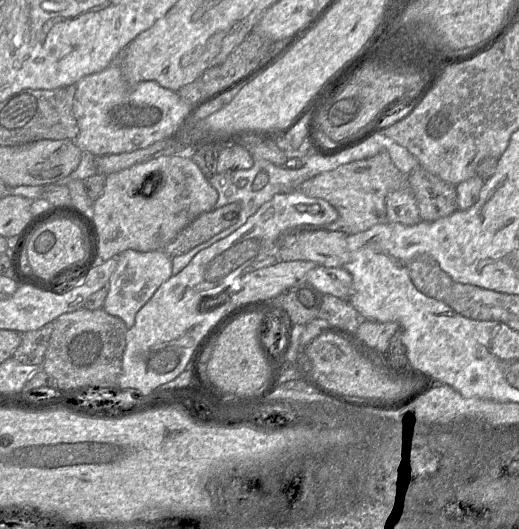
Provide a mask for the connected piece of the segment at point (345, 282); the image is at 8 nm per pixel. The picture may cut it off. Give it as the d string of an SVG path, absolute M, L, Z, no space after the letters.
M318 265L308 271L306 282L319 292L349 300L352 294L352 276L343 267Z

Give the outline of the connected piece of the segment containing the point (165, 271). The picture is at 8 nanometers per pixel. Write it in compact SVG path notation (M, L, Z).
M126 250L117 257L117 267L109 279L108 295L103 309L108 314L122 319L130 329L135 323L138 311L172 276L172 258L163 250L149 252Z

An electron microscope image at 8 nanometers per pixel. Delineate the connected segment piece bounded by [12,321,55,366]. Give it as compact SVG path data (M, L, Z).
M52 321L40 329L21 333L21 344L12 358L24 365L41 366L54 329L55 321Z

